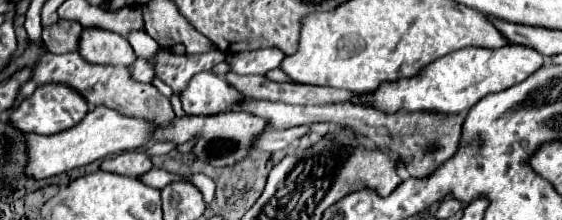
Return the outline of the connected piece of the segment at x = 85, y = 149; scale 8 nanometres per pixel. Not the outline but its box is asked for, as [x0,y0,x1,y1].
[23,105,157,181]

